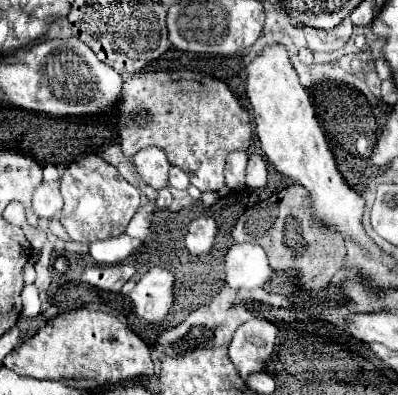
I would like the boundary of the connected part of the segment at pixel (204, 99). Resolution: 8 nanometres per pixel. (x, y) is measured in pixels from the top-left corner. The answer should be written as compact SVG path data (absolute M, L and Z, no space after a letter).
M196 70L139 72L123 82L123 96L115 110L117 144L125 156L135 156L147 146L157 146L165 152L171 166L179 166L189 174L191 184L201 192L217 192L223 180L225 158L233 150L247 150L251 144L251 124L247 110L241 108L229 86L217 78L205 76Z

